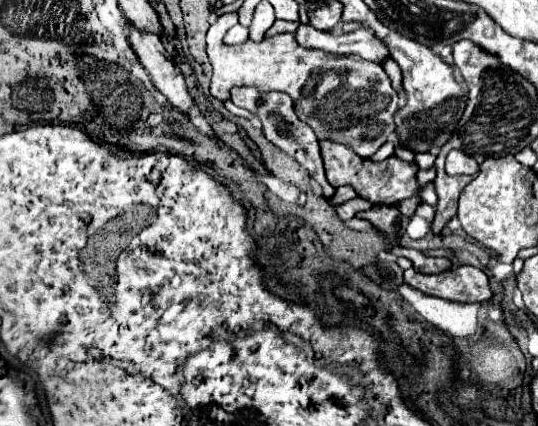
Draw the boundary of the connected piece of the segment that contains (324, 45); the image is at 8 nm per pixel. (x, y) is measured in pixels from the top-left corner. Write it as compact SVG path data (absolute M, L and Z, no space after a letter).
M300 24L298 26L298 40L302 44L310 44L310 48L326 50L332 54L358 54L366 60L382 64L390 58L390 50L386 48L386 42L374 36L374 30L358 28L348 34L332 34L316 30L312 24Z

